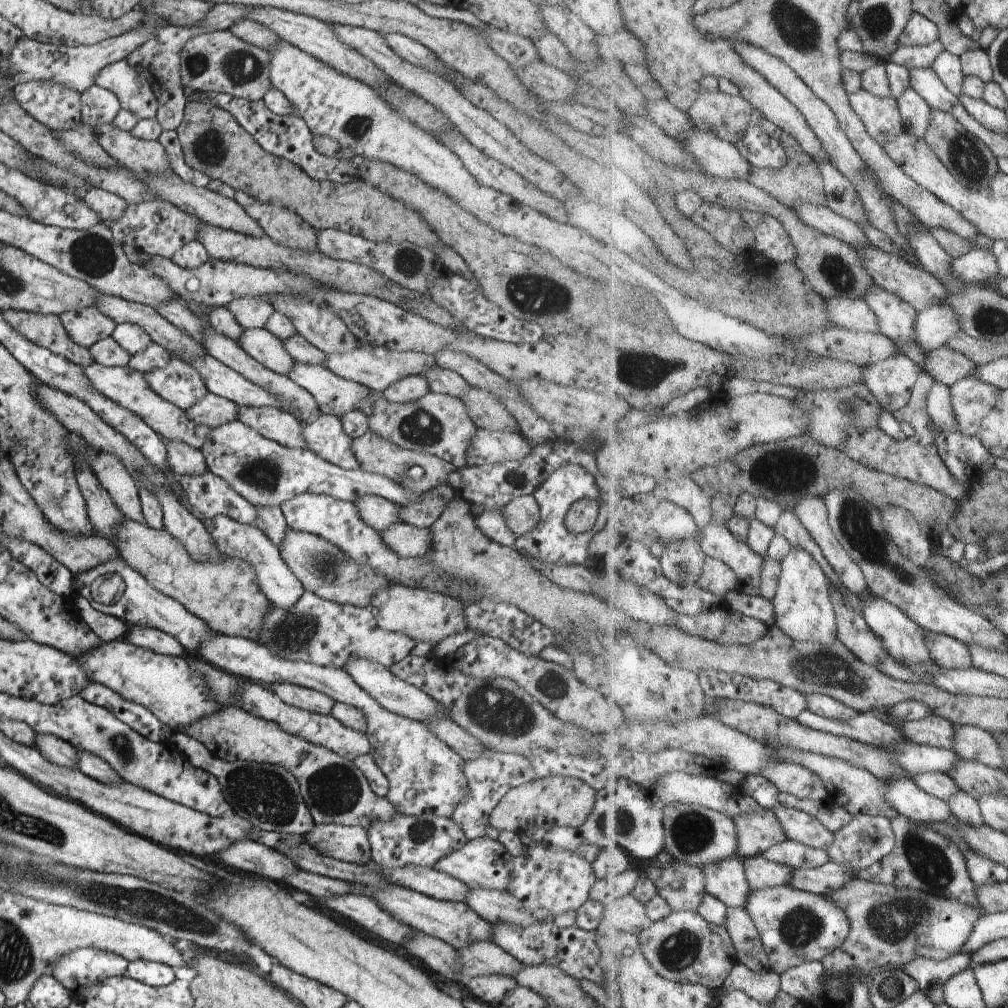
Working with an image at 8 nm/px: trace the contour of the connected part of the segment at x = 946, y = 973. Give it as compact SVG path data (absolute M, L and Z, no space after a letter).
M959 953L946 961L918 958L915 962L896 968L907 971L921 983L921 991L927 993L935 1003L947 1003L946 986L957 975L967 972L973 966L973 955Z

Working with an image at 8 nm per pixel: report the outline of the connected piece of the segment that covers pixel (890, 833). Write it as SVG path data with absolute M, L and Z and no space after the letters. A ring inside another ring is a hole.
M862 814L837 834L836 843L829 850L829 854L838 863L858 869L868 869L879 861L884 860L896 850L897 833L893 826L893 820L884 815Z

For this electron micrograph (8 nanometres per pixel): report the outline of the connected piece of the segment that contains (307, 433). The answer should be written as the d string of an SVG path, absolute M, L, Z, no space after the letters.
M321 415L304 424L302 437L305 446L319 458L344 469L358 469L352 452L353 440L343 430L341 421L335 415Z

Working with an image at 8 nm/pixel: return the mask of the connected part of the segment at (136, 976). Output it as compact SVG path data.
M137 959L127 965L126 976L153 988L159 988L175 980L175 969L157 961Z

